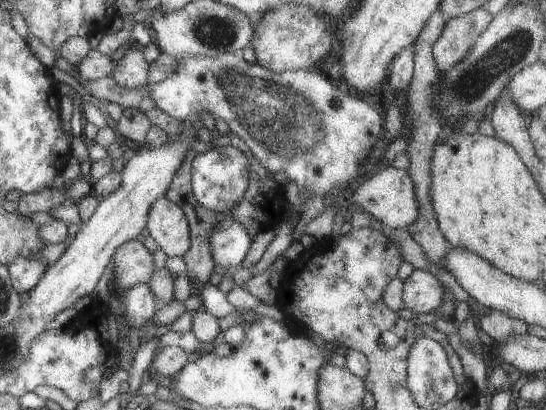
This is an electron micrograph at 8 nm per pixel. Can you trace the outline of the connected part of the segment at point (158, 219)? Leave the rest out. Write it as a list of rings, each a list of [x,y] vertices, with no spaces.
[[[164,196],[150,205],[145,227],[164,255],[181,257],[189,246],[189,227],[184,212]]]

